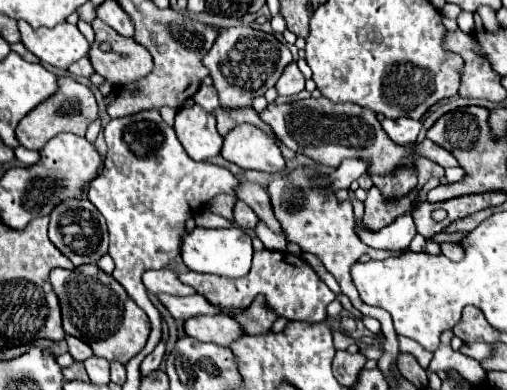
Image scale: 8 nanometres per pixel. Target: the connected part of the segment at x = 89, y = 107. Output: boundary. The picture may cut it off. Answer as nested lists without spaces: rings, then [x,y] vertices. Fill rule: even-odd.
[[[58,77],[58,91],[42,101],[34,111],[30,111],[18,125],[18,141],[26,149],[40,151],[52,137],[58,133],[74,133],[74,135],[84,135],[86,127],[98,119],[98,105],[94,99],[94,93],[86,87],[74,81],[72,77]]]

